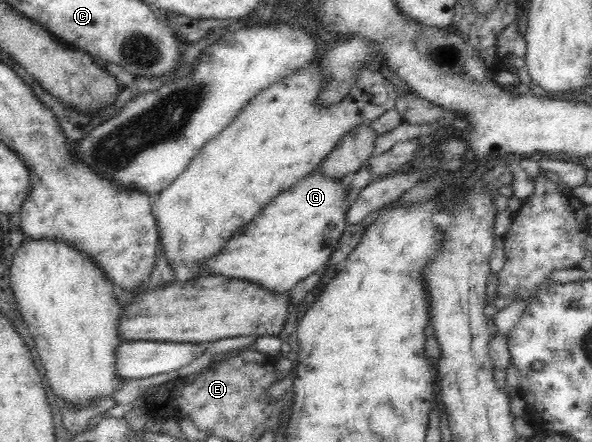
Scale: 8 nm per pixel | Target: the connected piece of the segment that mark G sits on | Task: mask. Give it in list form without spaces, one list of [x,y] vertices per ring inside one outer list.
[[[315,168],[270,200],[257,220],[251,220],[251,224],[225,244],[225,252],[209,259],[202,268],[229,278],[251,280],[277,294],[291,290],[329,260],[339,236],[347,228],[349,179],[350,176],[332,178]]]

